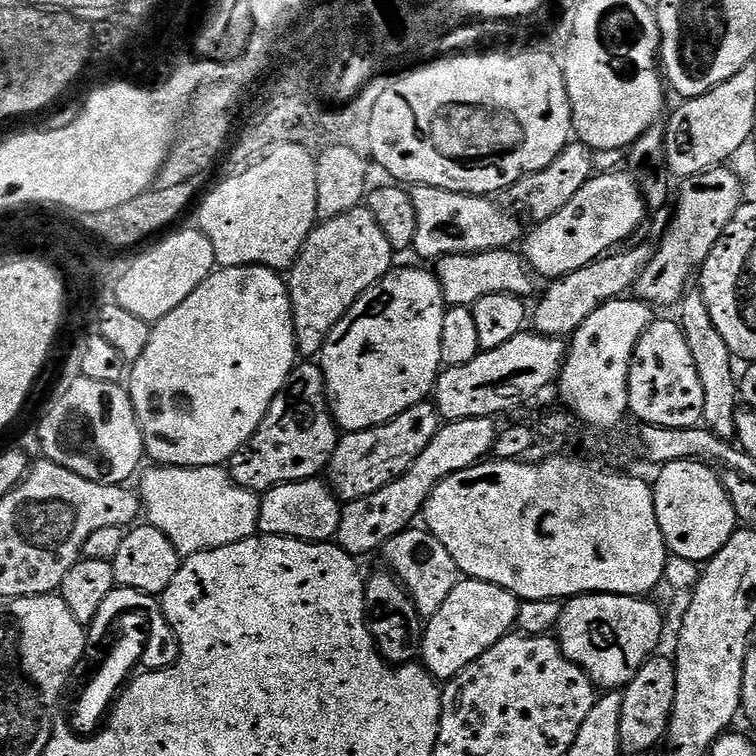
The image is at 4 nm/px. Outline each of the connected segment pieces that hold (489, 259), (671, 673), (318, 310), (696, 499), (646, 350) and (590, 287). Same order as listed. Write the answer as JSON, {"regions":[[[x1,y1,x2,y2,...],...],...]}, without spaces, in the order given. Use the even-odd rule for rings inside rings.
{"regions":[[[499,248,489,252,443,256,435,261,434,275,440,281,444,303,448,306,471,306,486,294,510,294,521,298,535,297,538,292,537,277,525,263,519,251]],[[661,654,653,655,634,674,622,691,622,726,620,727,620,747,625,753,648,752,656,743,663,741,668,734,668,723,674,706,676,689,676,665]],[[366,206,350,210,346,215,333,220,317,223,308,236,308,243,300,252,295,264,290,269,286,283,290,302,292,303,292,325,296,335,296,350,301,357,316,358,324,351,328,335,338,326,338,322,348,313,350,306,358,302,360,295,370,290,387,272,394,267,394,253,390,242,386,242,386,234,382,234,382,226,374,222,374,214]],[[698,460,670,462,657,471,660,473,657,474,656,480,654,479,652,497,658,514,658,526,662,530,664,544,671,555,697,562,710,561,738,530,736,511,724,488,724,481,719,475,715,476,712,471,709,465]],[[660,318,653,319,652,323,649,324,648,329,642,334,642,338,638,342,638,346,632,352,632,361,630,362,630,374,628,375,628,411,634,417,637,416,637,421,640,424,653,424,654,426,666,426,667,428,694,428,697,427,704,419,704,399,702,398,702,378,698,378,698,366,694,366,694,358,690,354,690,346,686,346,686,338,684,332,680,328,679,323,675,319,672,320,660,320]],[[640,244,637,248,632,248,629,252,615,254,605,254,596,259,592,264,582,266,581,269,574,270,573,273,566,273,560,279,553,279,548,289,539,293,535,301,534,320,536,316,535,331,541,336,555,336,557,338,571,337,573,332,602,306,611,300,619,300,625,295,624,292,633,287,636,279,642,274,642,270,650,262,653,245],[544,292,544,293,543,293],[540,300,540,301,539,301]]]}

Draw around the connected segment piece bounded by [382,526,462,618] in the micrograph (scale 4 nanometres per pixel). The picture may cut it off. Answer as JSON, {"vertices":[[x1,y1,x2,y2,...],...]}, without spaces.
{"vertices":[[420,526,407,528,405,532,400,532,393,540,389,540,382,549,382,556,388,559,387,567,392,575,403,584,416,603,416,609,425,618,438,614,438,609,442,602,446,602,450,590,454,590,454,586,462,579,462,574,454,558,450,558,446,546,442,546,442,542,438,542,432,532]]}

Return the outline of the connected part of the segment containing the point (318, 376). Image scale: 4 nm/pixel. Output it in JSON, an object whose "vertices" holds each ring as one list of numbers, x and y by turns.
{"vertices":[[300,362,288,375,288,383,276,395,260,429,232,455,230,471,238,486,263,494,279,484,319,477,336,449,338,429,324,395,324,371,319,363]]}

